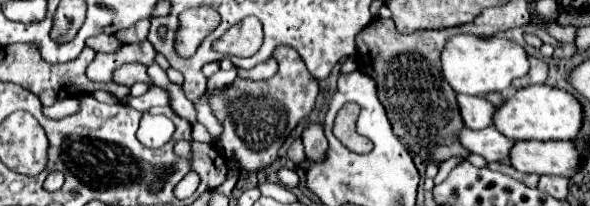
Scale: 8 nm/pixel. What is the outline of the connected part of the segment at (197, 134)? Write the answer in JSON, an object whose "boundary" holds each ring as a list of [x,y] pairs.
{"boundary":[[[196,122],[192,126],[192,138],[196,141],[215,144],[216,142],[212,139],[212,136],[208,133],[206,127],[199,122]]]}

